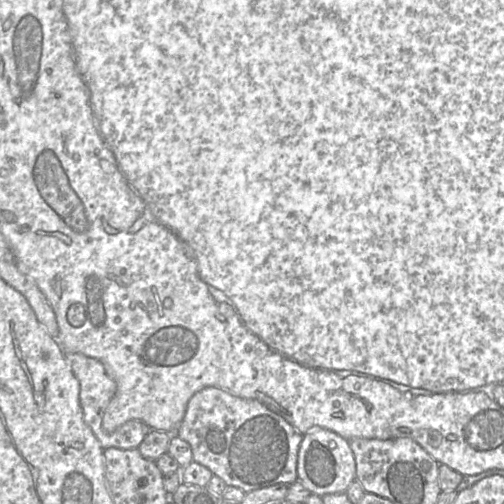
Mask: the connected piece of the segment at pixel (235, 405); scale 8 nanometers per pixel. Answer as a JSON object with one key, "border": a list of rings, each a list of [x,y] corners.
{"border":[[[205,387],[189,400],[174,435],[190,445],[194,462],[208,468],[227,486],[237,487],[245,493],[276,484],[293,484],[298,480],[298,451],[303,434],[258,400],[240,398],[217,387]]]}

